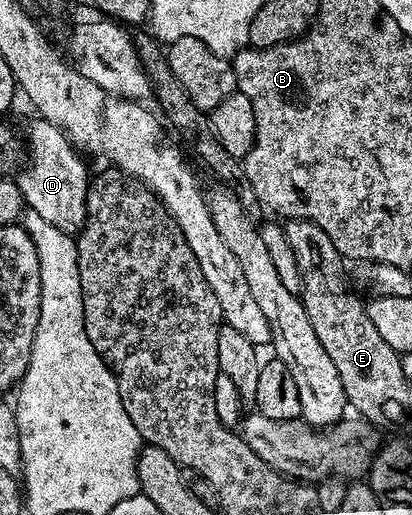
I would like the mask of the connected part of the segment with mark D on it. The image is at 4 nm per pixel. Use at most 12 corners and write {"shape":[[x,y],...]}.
{"shape":[[32,120],[17,176],[42,223],[78,233],[89,171],[60,128]]}

